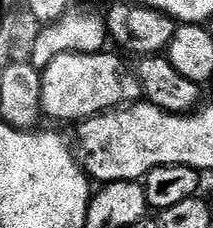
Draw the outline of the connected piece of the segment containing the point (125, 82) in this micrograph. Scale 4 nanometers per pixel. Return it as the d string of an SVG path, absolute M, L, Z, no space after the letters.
M112 50L64 52L53 58L49 65L43 68L42 98L43 111L56 120L73 120L79 122L88 120L99 112L110 112L126 104L137 103L141 99L140 80L123 55Z

